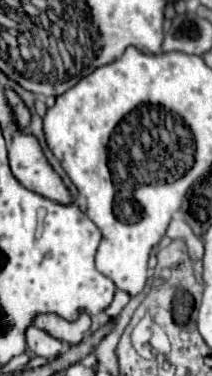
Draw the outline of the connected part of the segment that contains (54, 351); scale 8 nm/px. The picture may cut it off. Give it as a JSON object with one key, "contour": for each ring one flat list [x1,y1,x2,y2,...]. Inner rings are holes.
{"contour":[[37,327,27,329,27,345,29,345,29,349,31,349,33,355,45,357,45,359,57,357,61,353,61,349,63,349,63,343,59,339,53,339,51,335,43,333]]}

